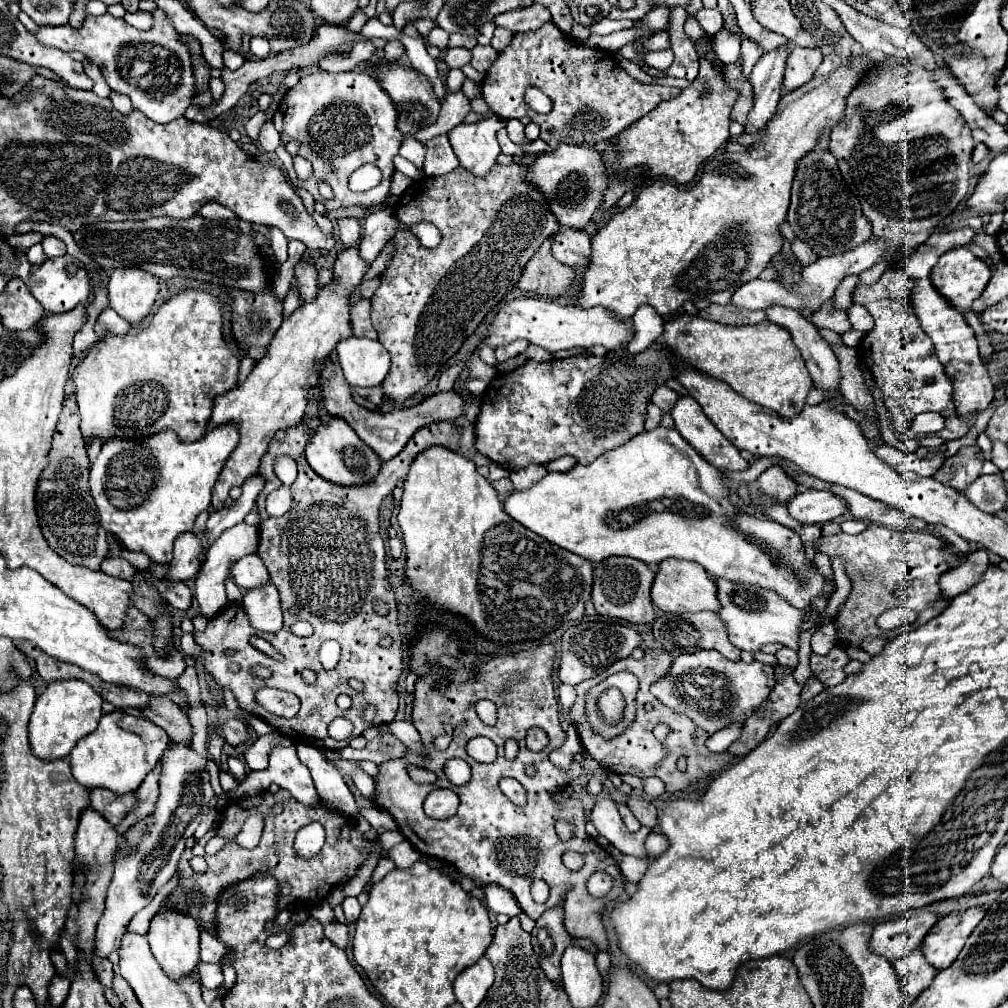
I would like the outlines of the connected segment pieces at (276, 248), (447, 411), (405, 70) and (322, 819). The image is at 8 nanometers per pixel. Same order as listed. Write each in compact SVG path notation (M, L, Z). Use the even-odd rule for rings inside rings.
M269 228L269 236L271 236L271 248L273 254L279 262L287 260L287 238L283 236L283 232L279 228Z
M331 358L329 362L325 362L325 370L321 370L319 388L321 388L325 412L333 418L343 418L357 432L357 436L377 452L377 456L383 462L397 456L405 448L409 438L413 438L413 434L421 430L421 426L427 426L439 420L455 420L461 416L461 410L465 408L465 402L461 402L461 394L455 394L455 390L449 390L449 392L437 392L435 396L425 398L421 404L413 408L401 408L391 412L379 412L379 410L371 412L353 400L349 384L345 382L345 378L341 378L341 366L337 366L337 362L333 362Z
M379 58L377 62L369 64L367 72L373 78L377 78L381 82L381 88L389 94L389 98L393 98L393 104L397 106L397 114L399 114L397 128L403 134L413 136L417 130L421 130L425 126L431 126L437 120L441 104L437 102L437 94L433 92L433 84L429 82L427 76L423 76L421 72L417 72L411 66L399 64L399 60L385 60L385 58Z
M279 790L277 794L271 794L271 792L265 792L265 794L259 794L259 796L251 796L251 798L237 798L237 800L231 800L231 804L227 804L225 808L219 810L219 824L209 830L193 848L191 848L191 856L203 856L209 864L209 870L205 874L195 874L189 866L189 848L185 848L181 860L179 860L179 866L177 866L177 880L179 880L179 886L175 890L171 890L171 894L165 898L165 906L171 908L171 910L177 910L181 914L189 914L193 916L199 926L211 934L215 934L215 912L217 912L217 902L219 902L219 896L225 888L229 888L231 884L237 884L237 882L243 882L251 876L255 876L257 872L259 874L269 874L277 880L279 884L279 908L277 908L277 914L287 908L289 904L293 902L321 902L325 900L323 896L331 894L331 890L337 886L337 884L343 884L343 882L349 882L357 868L365 862L365 856L368 856L373 846L379 844L379 837L377 836L370 842L363 840L363 834L357 830L357 820L355 818L349 818L349 816L337 816L335 812L331 812L329 808L325 806L315 806L315 808L305 808L303 804L299 804L297 800L291 798L291 794L287 790ZM275 804L283 804L283 814L279 816L269 816L265 820L265 830L263 830L263 838L259 842L257 848L253 850L245 850L241 848L237 842L235 842L235 836L241 832L243 828L243 822L247 816L263 810L263 812L269 812ZM309 822L319 822L325 832L327 832L327 842L323 844L323 850L321 854L309 858L309 860L303 860L303 858L297 858L295 856L295 850L293 850L293 840L295 840L295 834L301 826L307 826ZM213 836L221 836L225 838L225 846L213 854L213 856L207 856L205 854L205 844L209 838Z

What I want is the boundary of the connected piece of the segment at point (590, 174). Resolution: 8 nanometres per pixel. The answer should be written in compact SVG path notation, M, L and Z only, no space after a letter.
M561 144L559 148L539 154L533 162L527 164L525 182L541 190L545 194L549 208L559 224L573 226L573 228L585 228L593 216L593 212L599 208L603 190L607 188L607 168L603 160L603 146L577 146L577 144Z

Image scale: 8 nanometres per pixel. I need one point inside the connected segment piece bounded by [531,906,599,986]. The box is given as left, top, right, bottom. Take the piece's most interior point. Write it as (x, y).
(549, 938)

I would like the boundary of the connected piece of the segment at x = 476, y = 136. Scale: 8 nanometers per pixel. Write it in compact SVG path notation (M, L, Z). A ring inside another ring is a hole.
M491 116L487 120L467 124L461 122L455 126L447 138L461 162L475 176L485 176L501 154L499 142L495 138L497 130L503 128L505 122L499 116Z

